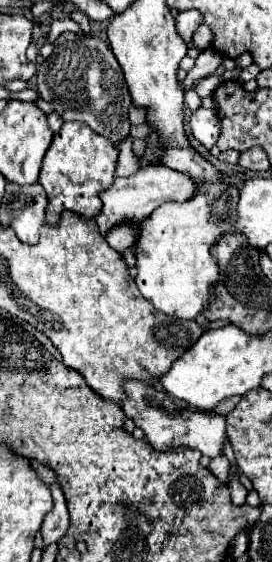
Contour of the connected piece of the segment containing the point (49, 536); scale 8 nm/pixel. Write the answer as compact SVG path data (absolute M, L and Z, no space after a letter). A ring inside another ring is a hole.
M50 485L52 497L54 497L54 509L52 513L48 513L48 517L42 523L42 537L44 537L44 545L48 543L56 543L60 541L70 525L70 517L68 517L68 509L66 509L66 499L64 493L58 485Z

